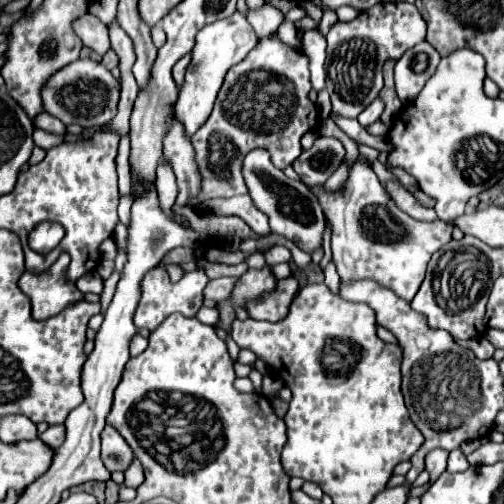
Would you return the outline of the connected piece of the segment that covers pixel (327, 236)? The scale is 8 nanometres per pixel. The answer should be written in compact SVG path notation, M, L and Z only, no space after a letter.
M328 223L327 226L325 227L324 234L323 234L323 250L324 250L324 256L319 264L319 267L321 270L324 270L324 268L327 266L327 264L330 262L332 258L332 253L331 253L331 233L332 233L332 228L331 224Z

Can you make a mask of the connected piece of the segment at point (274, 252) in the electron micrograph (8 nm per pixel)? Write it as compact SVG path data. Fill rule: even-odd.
M273 246L263 256L265 256L265 262L269 266L275 266L275 264L281 264L281 262L289 262L291 260L291 252L285 246Z

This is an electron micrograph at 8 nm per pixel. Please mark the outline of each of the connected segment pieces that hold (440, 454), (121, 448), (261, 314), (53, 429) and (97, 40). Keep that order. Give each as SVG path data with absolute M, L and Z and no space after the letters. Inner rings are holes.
M441 448L439 450L431 450L425 458L425 470L429 472L429 482L433 484L447 468L447 460L449 460L449 452L443 452Z
M109 424L101 432L101 452L103 452L103 462L107 464L107 468L111 472L125 470L133 460L131 448L123 440L123 436Z
M291 276L277 282L275 292L267 294L261 302L249 302L247 312L255 320L267 320L267 322L279 322L283 316L287 316L291 300L295 298L299 290L299 282Z
M64 424L49 426L39 438L51 446L51 448L59 448L65 440L66 429Z
M83 14L75 18L73 30L81 38L81 42L91 50L95 50L99 56L103 56L111 48L107 26L101 20L97 20L93 14Z

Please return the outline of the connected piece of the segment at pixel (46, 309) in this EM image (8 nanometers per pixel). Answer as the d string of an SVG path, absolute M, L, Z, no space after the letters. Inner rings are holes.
M61 254L57 262L41 276L25 272L19 280L19 288L31 298L31 314L35 320L47 320L63 312L63 308L79 302L83 294L73 282L63 278L69 266L69 256Z

